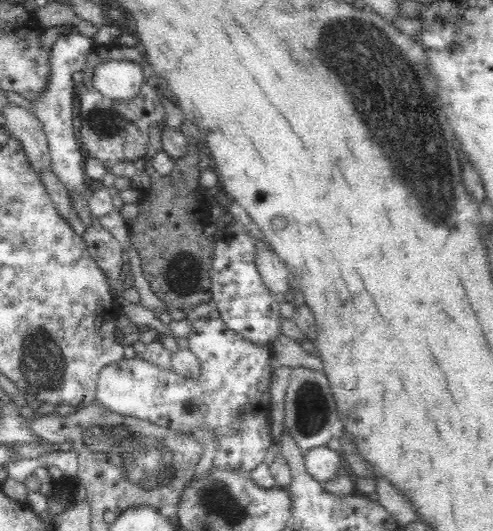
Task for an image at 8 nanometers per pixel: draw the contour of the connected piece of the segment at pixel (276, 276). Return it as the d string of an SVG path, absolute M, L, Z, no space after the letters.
M255 239L255 263L263 283L274 295L285 294L290 290L290 270L273 250L269 250L264 242Z

